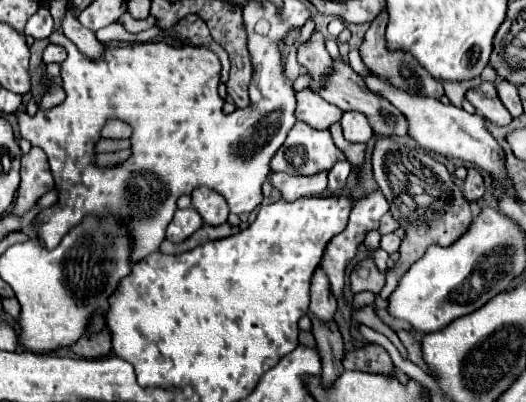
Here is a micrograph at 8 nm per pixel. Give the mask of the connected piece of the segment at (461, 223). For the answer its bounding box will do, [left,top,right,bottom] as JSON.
[372,137,474,299]

